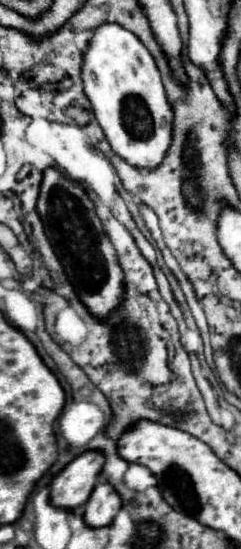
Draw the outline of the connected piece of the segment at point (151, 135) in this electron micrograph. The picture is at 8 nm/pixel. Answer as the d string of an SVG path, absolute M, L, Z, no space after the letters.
M105 22L93 30L91 40L87 42L87 50L83 52L83 66L81 66L81 78L85 94L91 102L91 110L99 122L99 126L105 132L107 142L111 144L113 152L123 156L129 164L135 164L137 168L155 168L159 160L167 154L167 148L171 144L171 120L173 112L165 98L165 90L161 84L159 70L155 66L153 56L143 48L141 40L125 30L121 24Z

